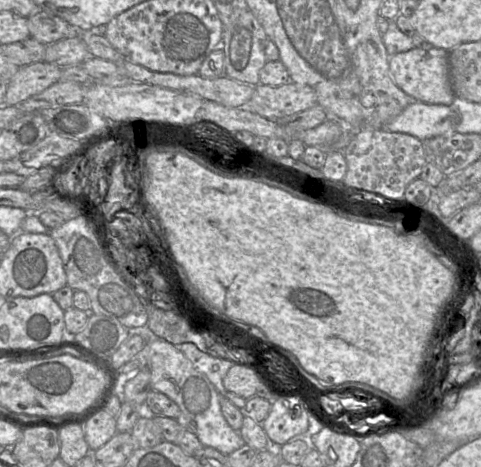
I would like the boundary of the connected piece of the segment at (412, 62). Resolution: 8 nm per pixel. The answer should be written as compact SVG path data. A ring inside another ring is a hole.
M433 47L429 50L413 48L389 57L390 74L396 85L415 100L427 104L450 105L455 95L449 78L449 52Z

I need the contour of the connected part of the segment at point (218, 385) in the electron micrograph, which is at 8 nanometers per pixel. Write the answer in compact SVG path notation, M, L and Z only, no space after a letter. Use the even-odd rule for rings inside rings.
M193 343L176 345L177 348L193 363L196 369L204 373L217 391L229 399L236 407L243 410L247 399L225 389L223 379L236 363L231 360L215 357L201 351Z

